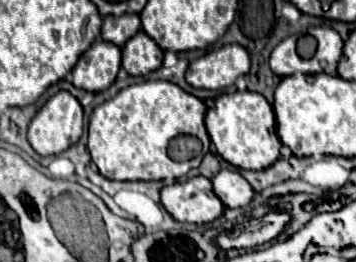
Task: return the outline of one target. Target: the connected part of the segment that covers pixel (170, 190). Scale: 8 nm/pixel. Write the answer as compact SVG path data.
M203 176L165 186L161 190L161 202L177 222L187 224L209 224L225 210L213 192L211 180Z

